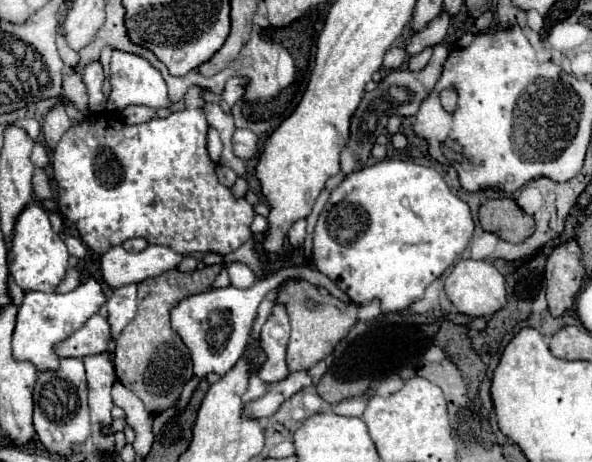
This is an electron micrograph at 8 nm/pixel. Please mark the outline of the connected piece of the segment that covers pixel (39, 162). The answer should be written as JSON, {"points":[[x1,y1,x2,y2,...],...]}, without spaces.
{"points":[[35,144,35,148,33,148,33,152,31,152,31,162,37,166,37,168,45,168,47,166,47,162,49,162,49,152,47,152,47,148,43,146,43,144]]}

